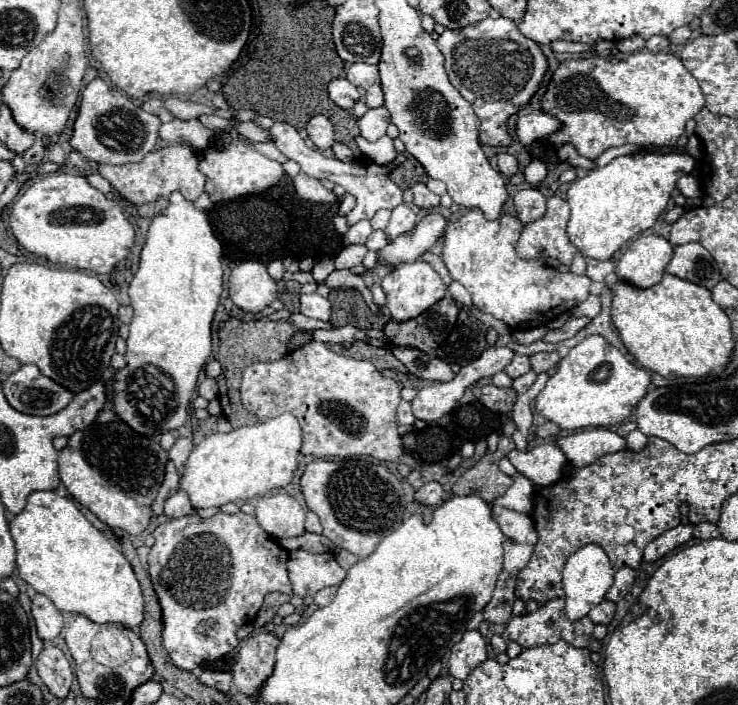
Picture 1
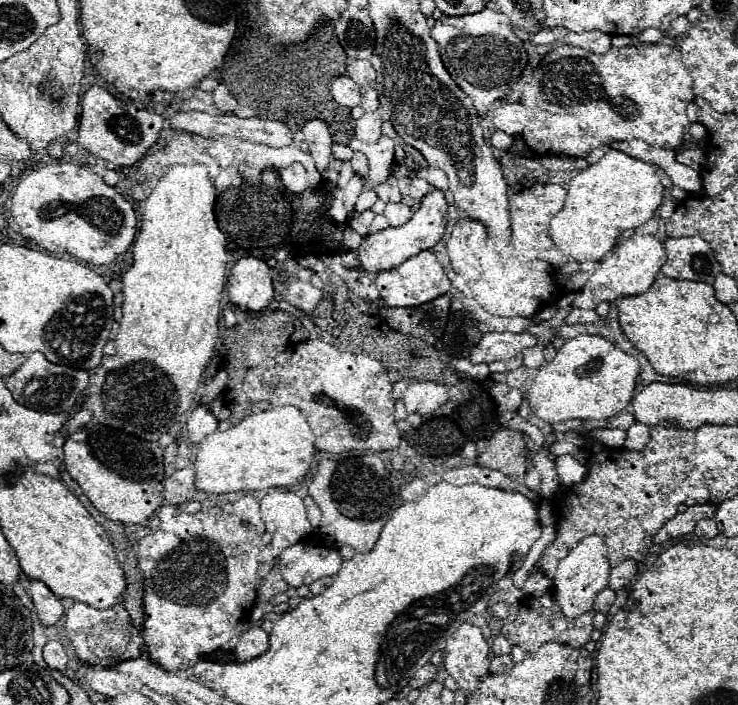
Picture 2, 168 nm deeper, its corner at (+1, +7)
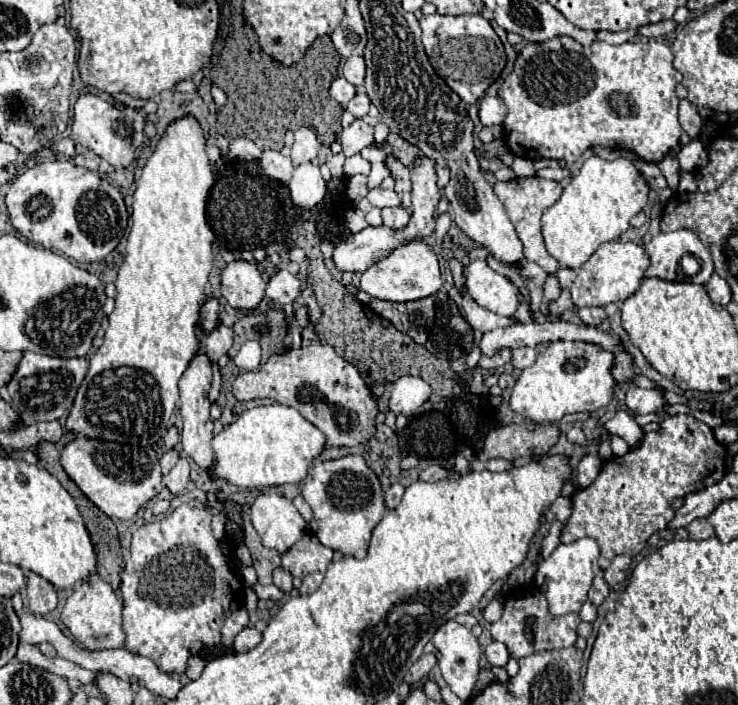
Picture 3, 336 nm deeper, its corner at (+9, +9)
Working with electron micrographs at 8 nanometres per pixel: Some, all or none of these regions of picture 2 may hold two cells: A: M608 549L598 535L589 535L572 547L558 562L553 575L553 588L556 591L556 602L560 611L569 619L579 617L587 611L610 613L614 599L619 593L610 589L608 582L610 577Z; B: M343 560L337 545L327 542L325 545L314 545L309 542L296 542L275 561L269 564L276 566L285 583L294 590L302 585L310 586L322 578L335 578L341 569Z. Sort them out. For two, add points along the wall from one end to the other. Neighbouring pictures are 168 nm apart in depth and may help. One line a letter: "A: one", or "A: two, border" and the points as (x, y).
A: two, border (608, 586), (605, 586), (594, 597), (593, 609)
B: one

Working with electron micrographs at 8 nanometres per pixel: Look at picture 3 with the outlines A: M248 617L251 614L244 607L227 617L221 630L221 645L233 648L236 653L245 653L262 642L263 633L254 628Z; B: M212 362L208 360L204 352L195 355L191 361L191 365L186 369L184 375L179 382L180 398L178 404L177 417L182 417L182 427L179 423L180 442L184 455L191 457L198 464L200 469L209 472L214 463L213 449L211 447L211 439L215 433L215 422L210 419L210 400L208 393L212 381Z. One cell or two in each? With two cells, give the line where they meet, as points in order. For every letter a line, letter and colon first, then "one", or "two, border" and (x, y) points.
A: two, border (250, 625), (246, 626), (233, 639), (233, 647)
B: one

